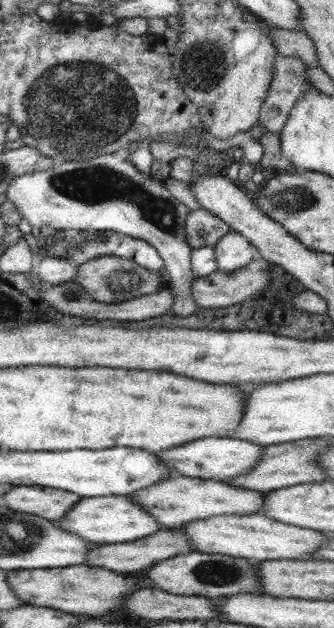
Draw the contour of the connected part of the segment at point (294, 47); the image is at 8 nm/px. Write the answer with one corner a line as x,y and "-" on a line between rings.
270,28
270,36
277,47
278,54
281,56
292,56
295,59
300,59
307,68
318,65
314,44
302,29
290,31

